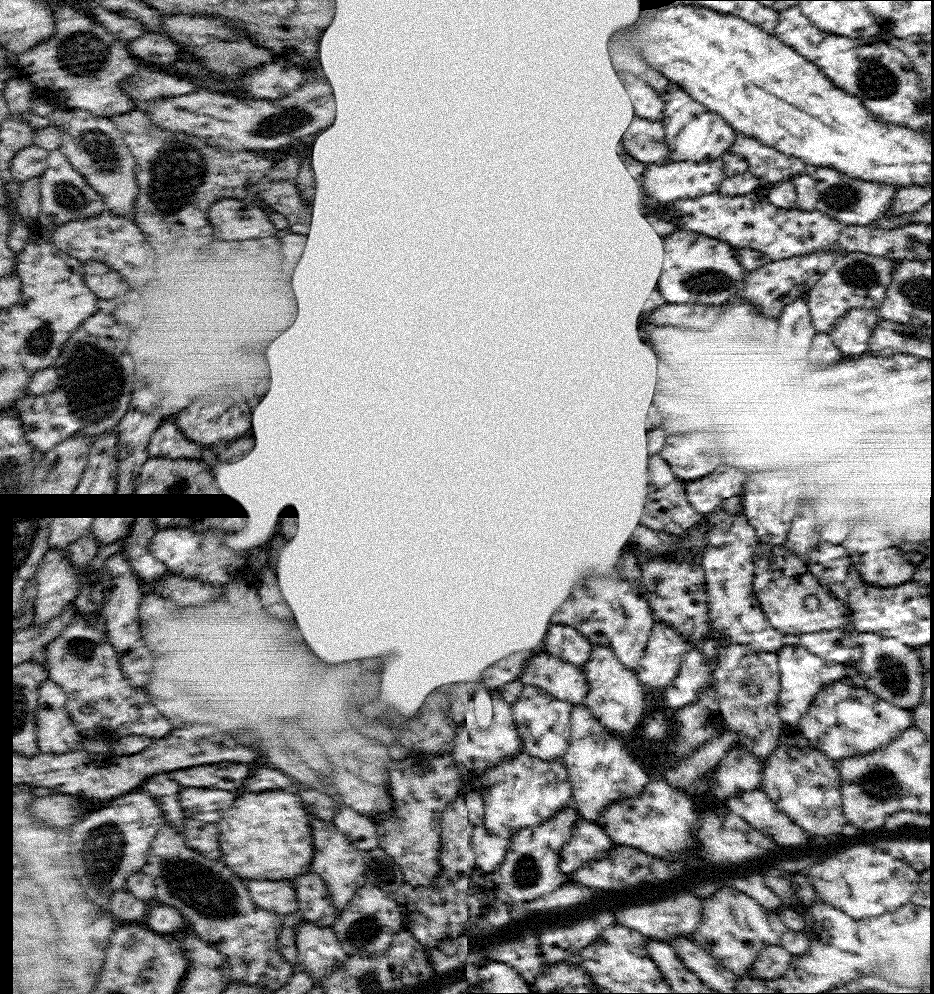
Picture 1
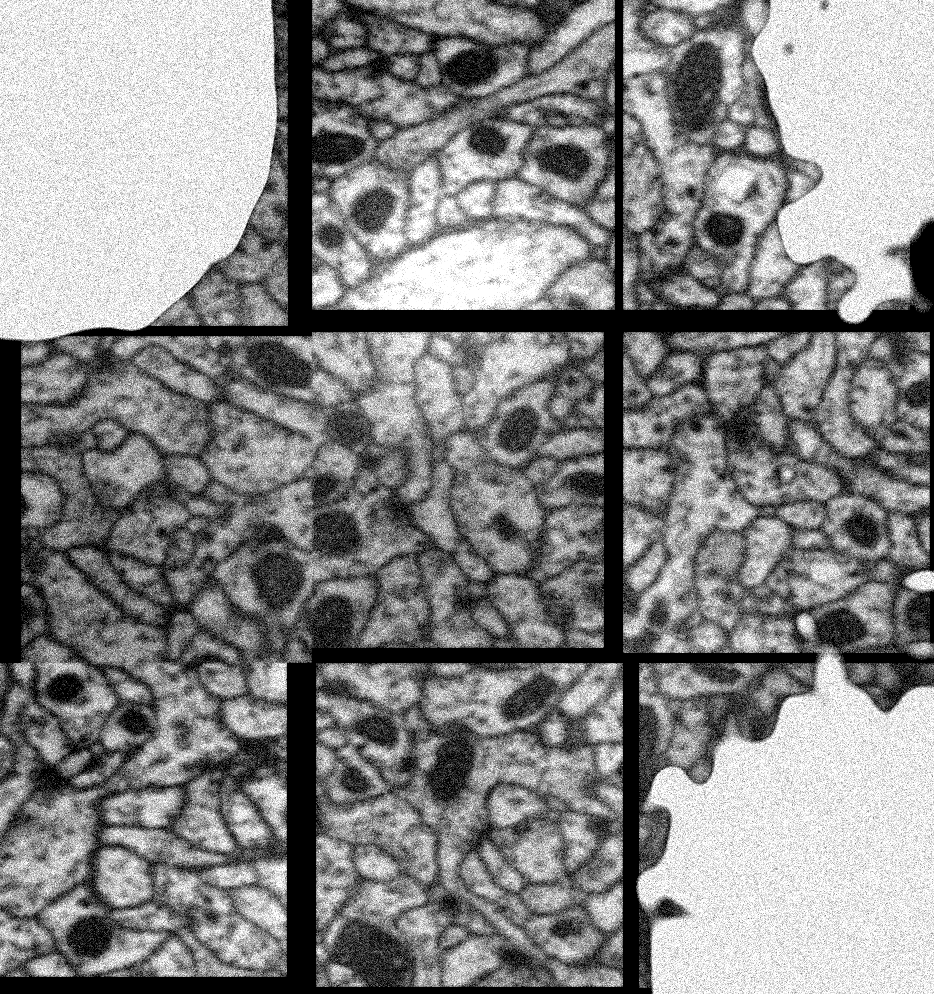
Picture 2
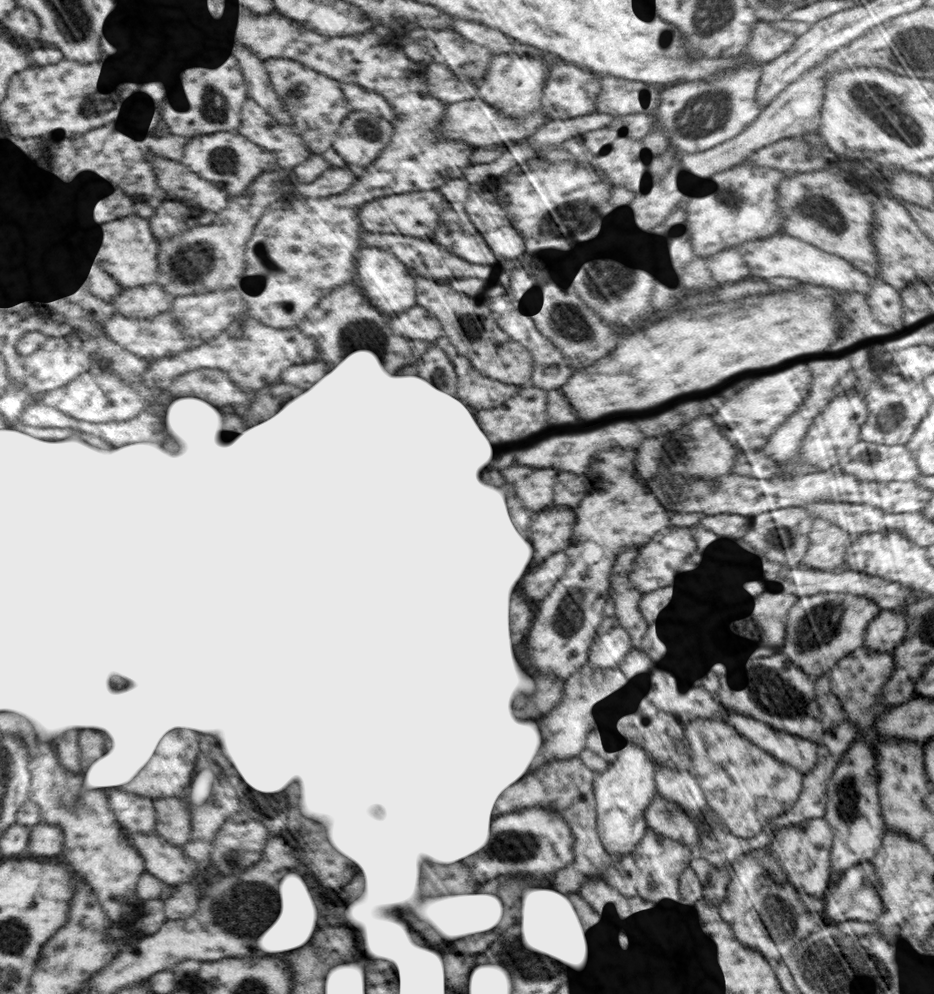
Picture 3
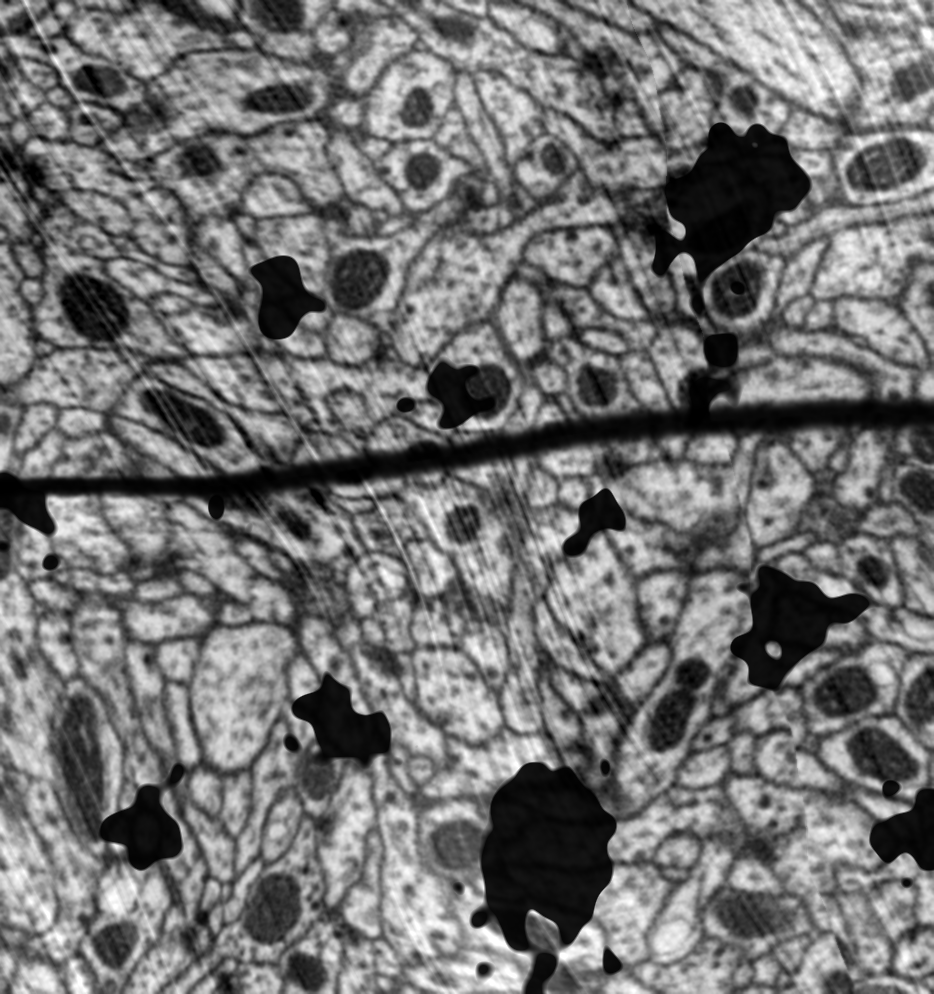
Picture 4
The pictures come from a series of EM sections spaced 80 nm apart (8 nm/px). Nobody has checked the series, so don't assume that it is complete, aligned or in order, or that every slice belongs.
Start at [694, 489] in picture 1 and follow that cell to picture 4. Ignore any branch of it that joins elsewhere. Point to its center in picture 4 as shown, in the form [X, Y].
[705, 445]

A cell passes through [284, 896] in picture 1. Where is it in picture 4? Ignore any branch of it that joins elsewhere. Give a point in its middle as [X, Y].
[206, 790]

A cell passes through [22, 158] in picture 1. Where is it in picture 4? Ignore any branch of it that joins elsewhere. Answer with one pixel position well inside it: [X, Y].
[51, 124]

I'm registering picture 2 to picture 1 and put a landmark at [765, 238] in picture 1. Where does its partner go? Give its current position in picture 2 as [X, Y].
[386, 107]

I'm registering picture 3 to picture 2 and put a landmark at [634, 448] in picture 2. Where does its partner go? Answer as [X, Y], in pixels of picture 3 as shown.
[544, 468]

